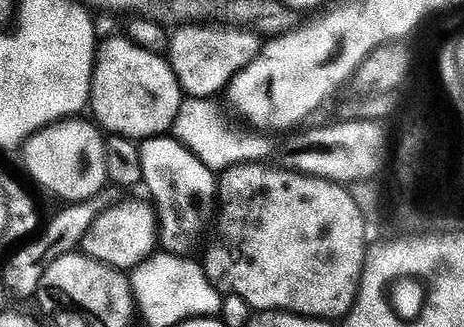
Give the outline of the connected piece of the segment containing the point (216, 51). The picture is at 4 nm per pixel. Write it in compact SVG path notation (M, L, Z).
M184 24L173 29L168 39L168 63L172 66L174 76L178 76L180 89L189 98L217 97L216 93L227 91L229 84L260 55L262 38L259 33L231 24Z

